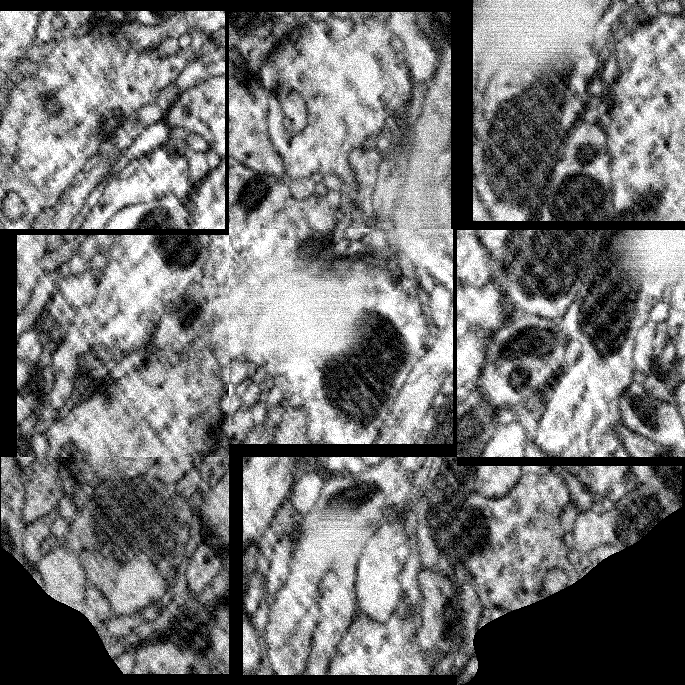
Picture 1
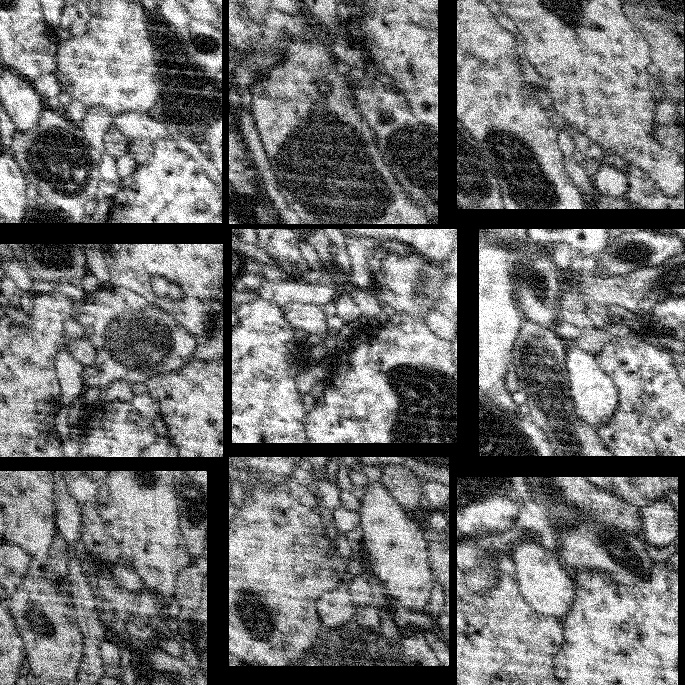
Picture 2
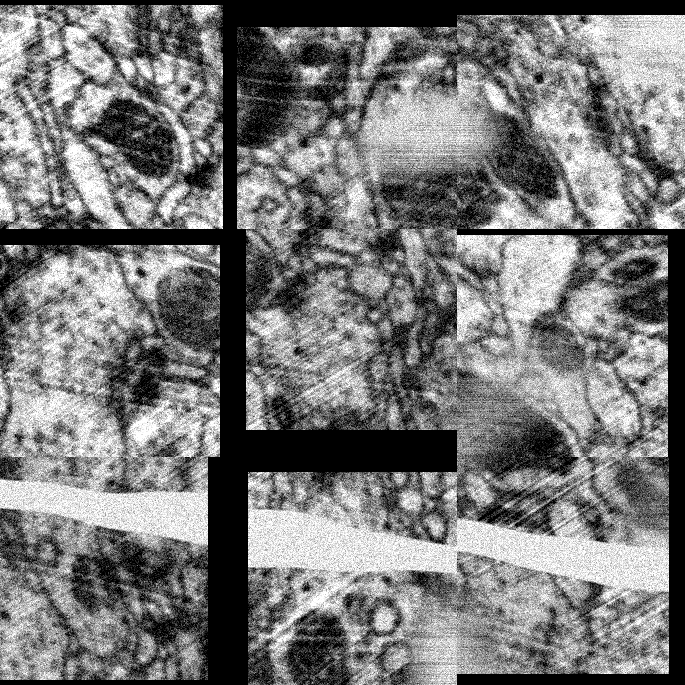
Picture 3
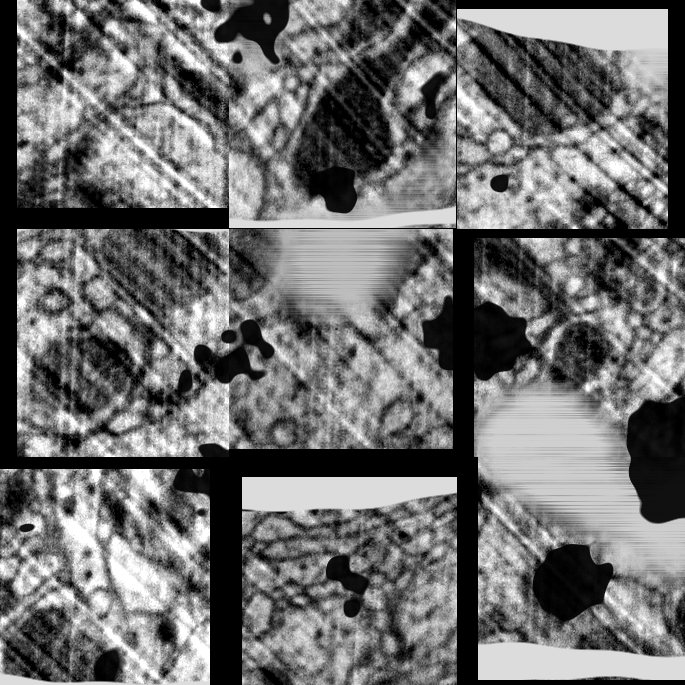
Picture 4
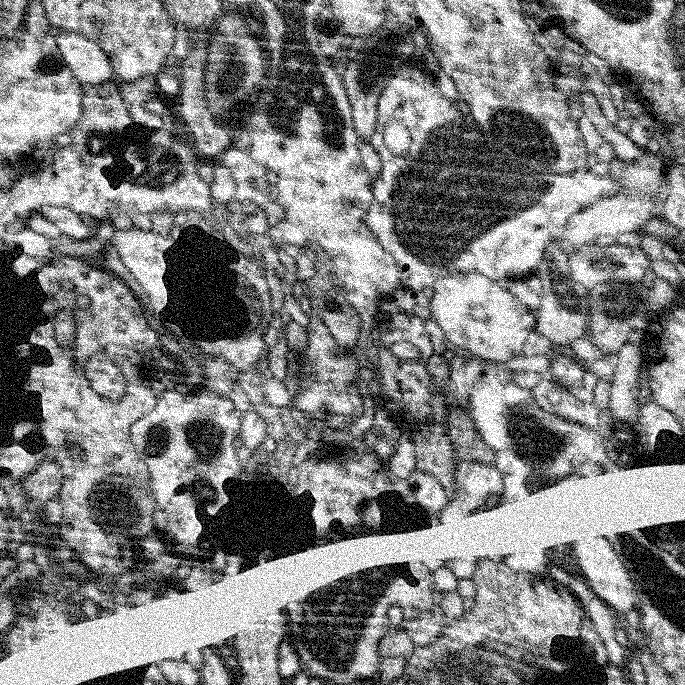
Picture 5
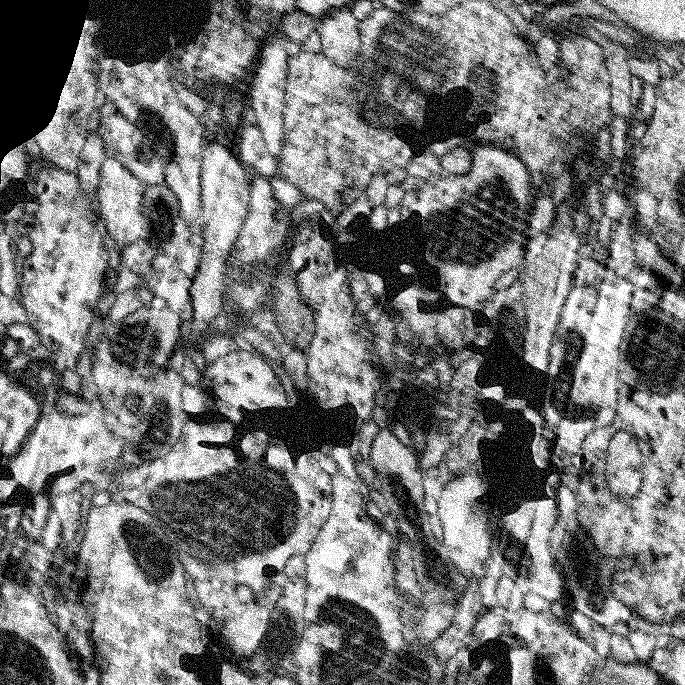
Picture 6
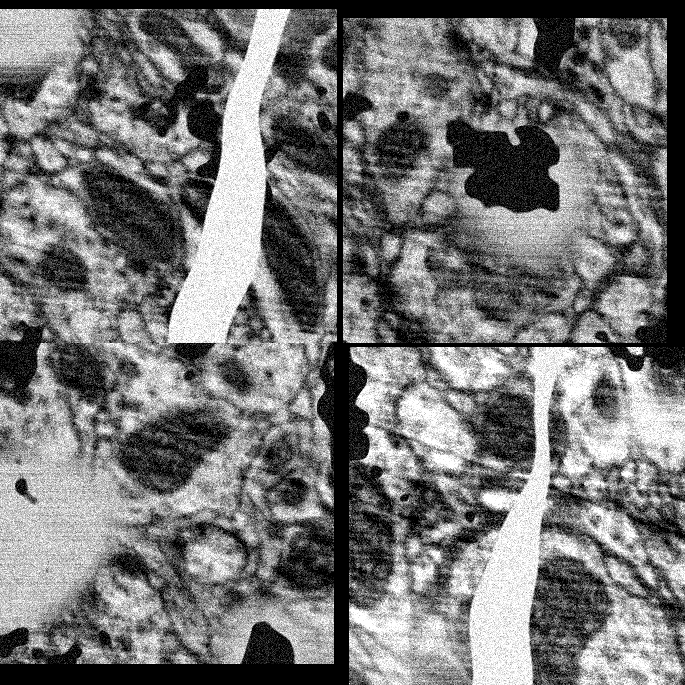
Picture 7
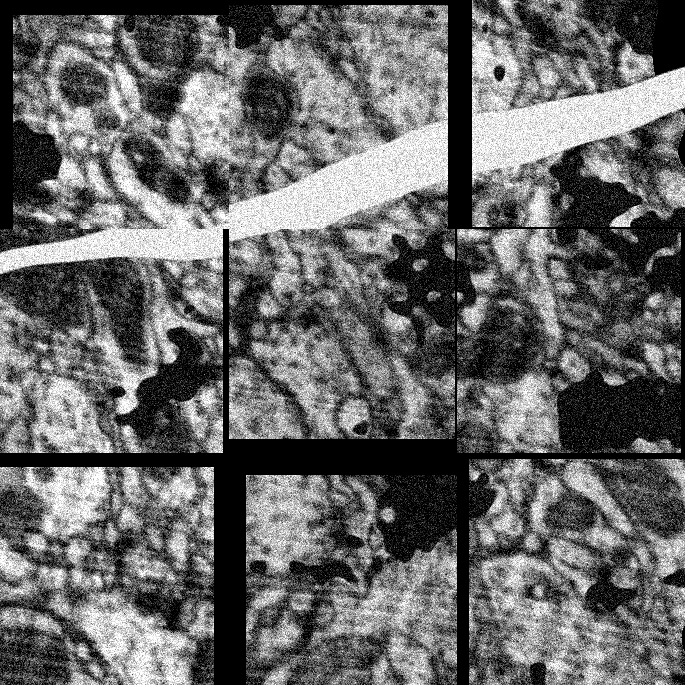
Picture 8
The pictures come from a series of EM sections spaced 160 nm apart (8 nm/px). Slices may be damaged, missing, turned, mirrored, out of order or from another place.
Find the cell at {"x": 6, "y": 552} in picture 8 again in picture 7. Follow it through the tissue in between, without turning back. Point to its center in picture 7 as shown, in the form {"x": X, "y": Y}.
{"x": 444, "y": 438}

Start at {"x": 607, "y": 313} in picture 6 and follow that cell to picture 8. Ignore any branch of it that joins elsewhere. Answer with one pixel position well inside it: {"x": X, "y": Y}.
{"x": 76, "y": 491}

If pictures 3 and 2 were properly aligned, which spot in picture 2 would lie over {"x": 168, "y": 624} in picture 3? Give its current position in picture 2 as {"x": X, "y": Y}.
{"x": 125, "y": 629}

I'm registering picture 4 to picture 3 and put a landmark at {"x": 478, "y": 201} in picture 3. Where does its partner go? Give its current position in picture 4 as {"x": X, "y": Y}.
{"x": 86, "y": 676}

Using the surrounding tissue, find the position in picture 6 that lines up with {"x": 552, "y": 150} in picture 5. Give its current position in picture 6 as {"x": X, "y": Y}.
{"x": 123, "y": 529}

